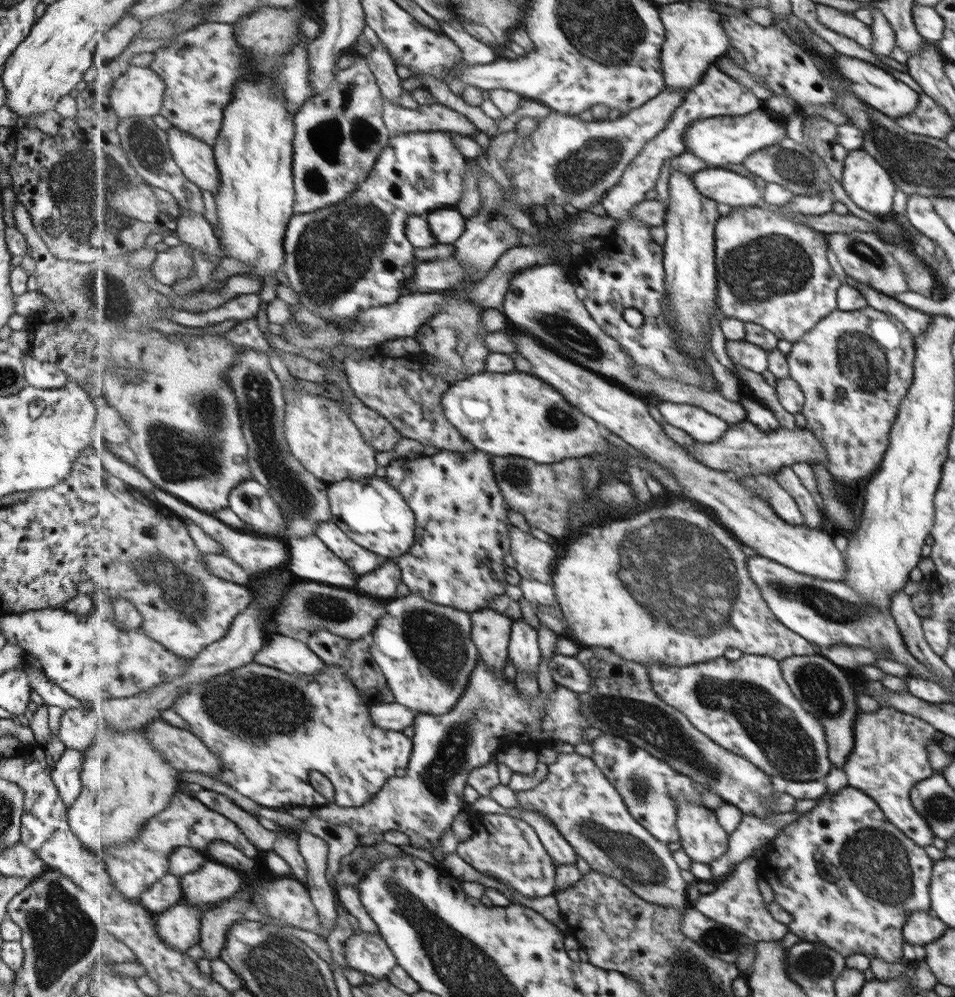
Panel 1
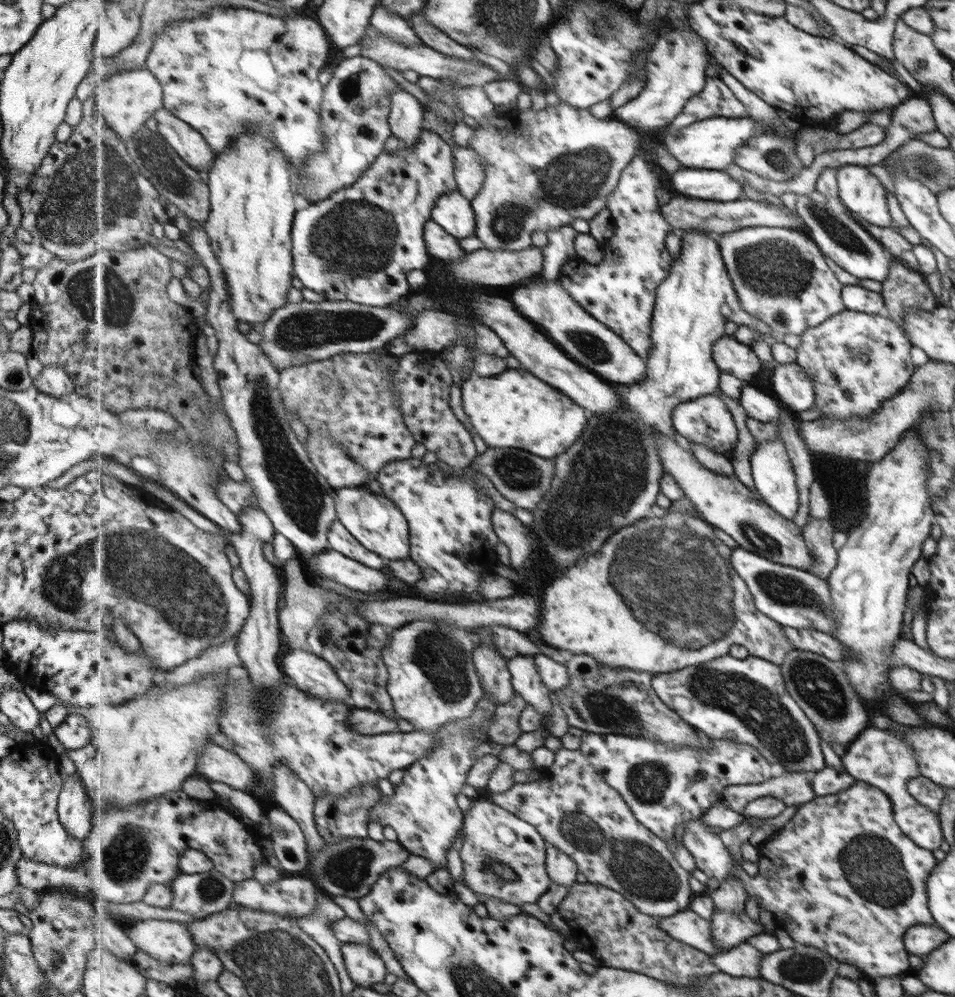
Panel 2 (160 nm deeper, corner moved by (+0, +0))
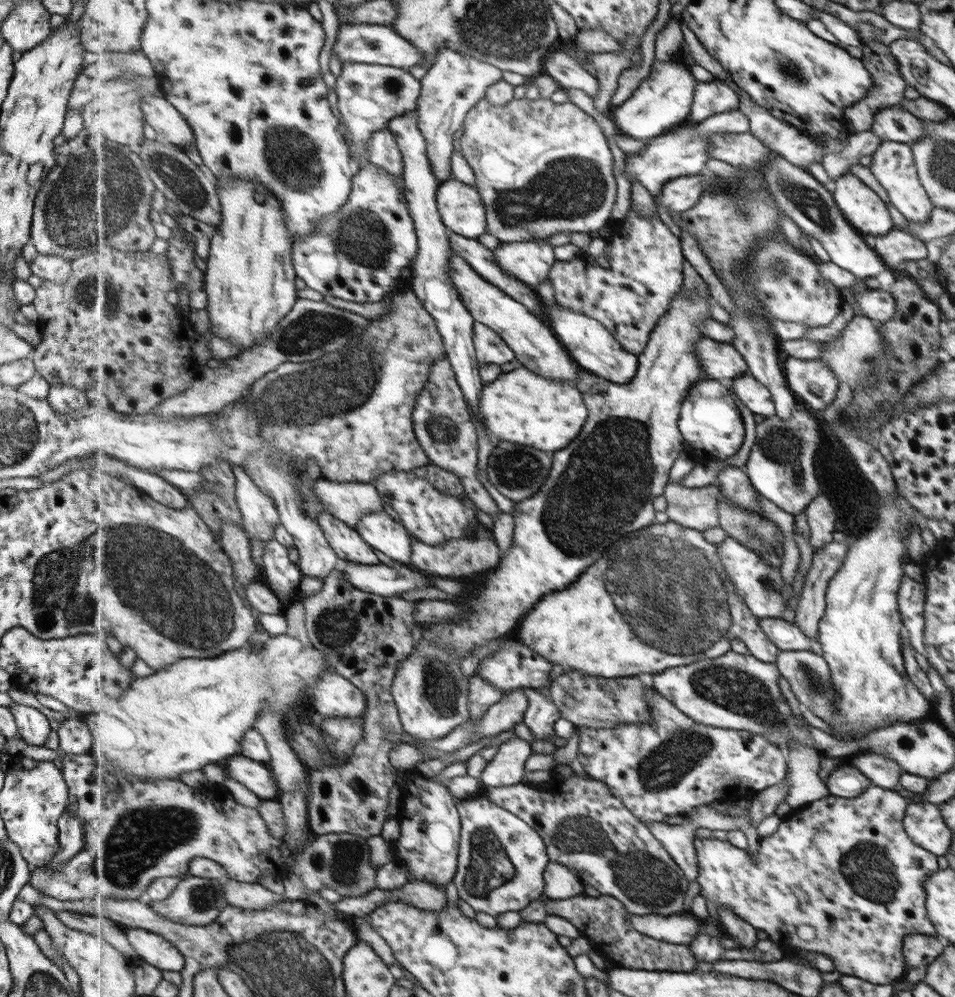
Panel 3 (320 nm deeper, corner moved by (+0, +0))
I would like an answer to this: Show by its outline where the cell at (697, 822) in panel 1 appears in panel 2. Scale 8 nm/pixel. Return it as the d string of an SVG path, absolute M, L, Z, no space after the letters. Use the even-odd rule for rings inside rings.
M854 781L854 783L843 789L841 792L829 794L821 797L815 796L809 802L803 803L794 813L793 816L782 826L782 828L773 834L772 837L763 841L760 849L762 850L763 863L758 866L758 874L749 876L743 868L739 868L733 860L733 854L728 851L727 846L721 840L720 834L713 834L709 831L710 823L704 818L695 818L686 823L685 835L683 835L682 843L690 852L696 862L696 868L700 869L708 879L716 879L719 883L731 879L733 875L737 875L737 879L743 881L749 897L755 897L759 905L759 909L771 913L776 926L789 933L795 943L802 945L813 946L826 952L831 958L843 964L851 964L861 971L862 977L875 980L879 977L895 977L905 974L909 969L907 962L908 951L905 949L905 934L906 930L915 924L934 924L933 916L929 912L929 900L926 896L926 891L923 888L926 886L926 880L930 877L931 870L935 867L935 860L931 856L929 850L924 850L922 847L917 847L911 839L906 838L902 834L892 810L892 802L890 798L882 790L870 785L866 782Z

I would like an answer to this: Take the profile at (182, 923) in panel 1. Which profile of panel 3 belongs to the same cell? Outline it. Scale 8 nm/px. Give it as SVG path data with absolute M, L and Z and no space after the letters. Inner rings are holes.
M128 928L127 936L138 956L161 971L181 973L185 968L182 951L163 935L143 928Z

